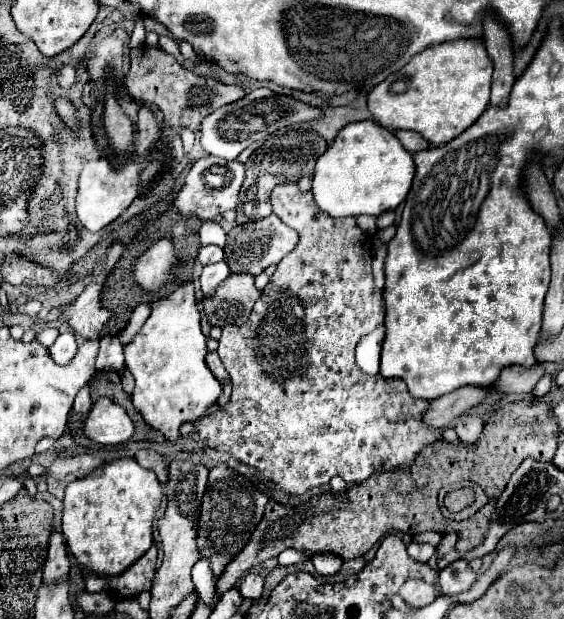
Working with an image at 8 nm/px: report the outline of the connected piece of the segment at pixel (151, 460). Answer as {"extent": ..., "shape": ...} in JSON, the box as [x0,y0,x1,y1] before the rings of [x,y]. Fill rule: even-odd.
{"extent":[135,449,169,485],"shape":[[[143,449],[143,451],[137,451],[137,453],[135,453],[135,461],[137,461],[141,467],[153,469],[161,485],[167,483],[167,475],[169,475],[169,471],[167,471],[167,461],[165,461],[161,455]]]}

